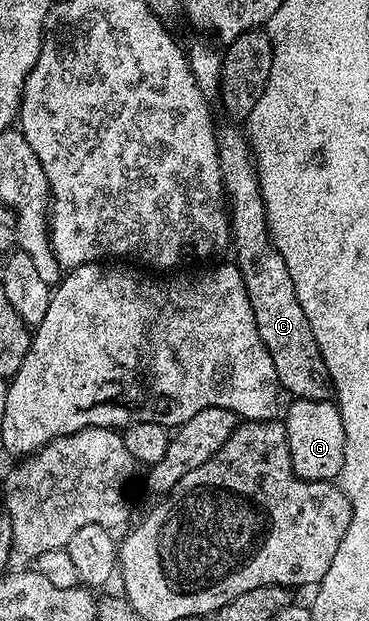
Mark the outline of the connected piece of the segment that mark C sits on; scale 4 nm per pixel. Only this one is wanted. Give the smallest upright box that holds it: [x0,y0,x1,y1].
[216,124,334,402]

